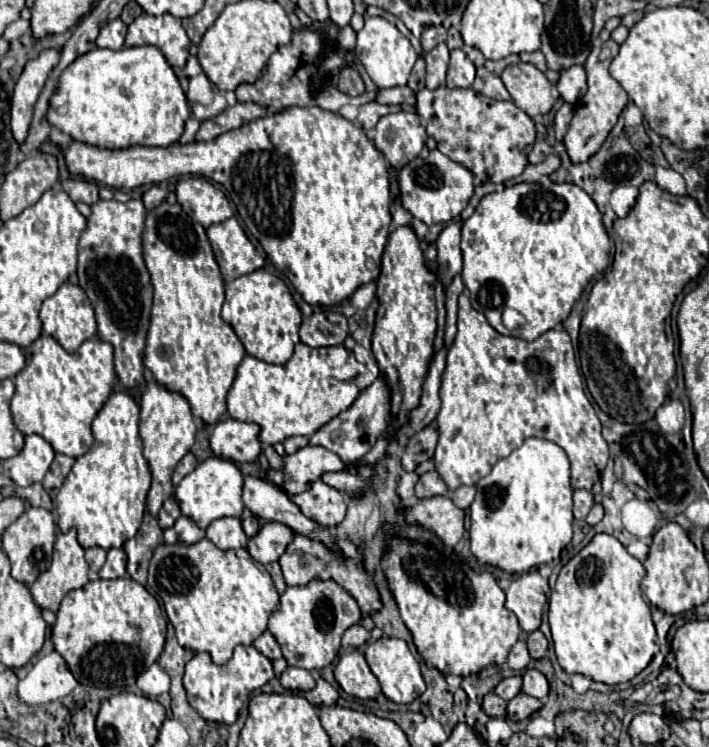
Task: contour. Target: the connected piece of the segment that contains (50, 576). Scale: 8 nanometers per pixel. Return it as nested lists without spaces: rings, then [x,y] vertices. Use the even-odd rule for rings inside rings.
[[[70,529],[68,533],[58,531],[58,539],[56,539],[56,545],[54,545],[54,559],[52,559],[50,569],[46,573],[40,573],[38,581],[34,581],[30,585],[30,593],[32,593],[34,603],[40,609],[50,609],[50,611],[56,613],[64,595],[72,589],[84,587],[86,583],[88,583],[88,563],[84,559],[84,549],[76,541],[76,529]]]

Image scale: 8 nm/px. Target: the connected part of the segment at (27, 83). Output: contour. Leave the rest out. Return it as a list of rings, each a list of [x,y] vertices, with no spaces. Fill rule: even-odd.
[[[58,47],[44,49],[36,59],[30,59],[26,63],[20,79],[16,81],[14,97],[12,97],[12,133],[18,143],[22,143],[28,135],[34,103],[50,75],[50,71],[54,69],[54,65],[58,65],[60,51],[62,49],[58,49]]]

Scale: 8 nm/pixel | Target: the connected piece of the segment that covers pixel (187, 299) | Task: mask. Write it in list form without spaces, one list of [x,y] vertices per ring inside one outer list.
[[[164,201],[146,215],[144,259],[154,285],[154,307],[146,337],[144,365],[164,389],[186,397],[194,417],[214,425],[226,415],[226,393],[246,349],[234,329],[220,317],[224,279],[212,255],[206,231],[198,223],[194,223],[194,227],[188,225],[190,219],[178,203],[168,205]]]

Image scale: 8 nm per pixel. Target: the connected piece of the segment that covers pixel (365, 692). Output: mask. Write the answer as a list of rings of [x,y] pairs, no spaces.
[[[360,651],[344,653],[334,669],[334,677],[340,687],[352,697],[374,699],[380,695],[380,683]]]

